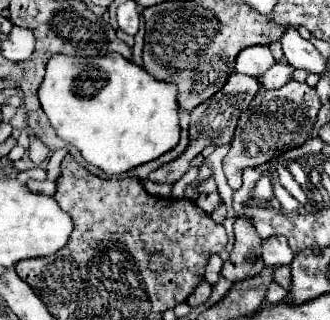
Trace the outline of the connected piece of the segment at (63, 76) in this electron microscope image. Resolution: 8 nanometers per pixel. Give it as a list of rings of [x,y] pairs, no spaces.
[[[119,53],[103,57],[51,55],[39,87],[41,109],[57,135],[107,175],[125,173],[161,157],[179,141],[177,91]]]

